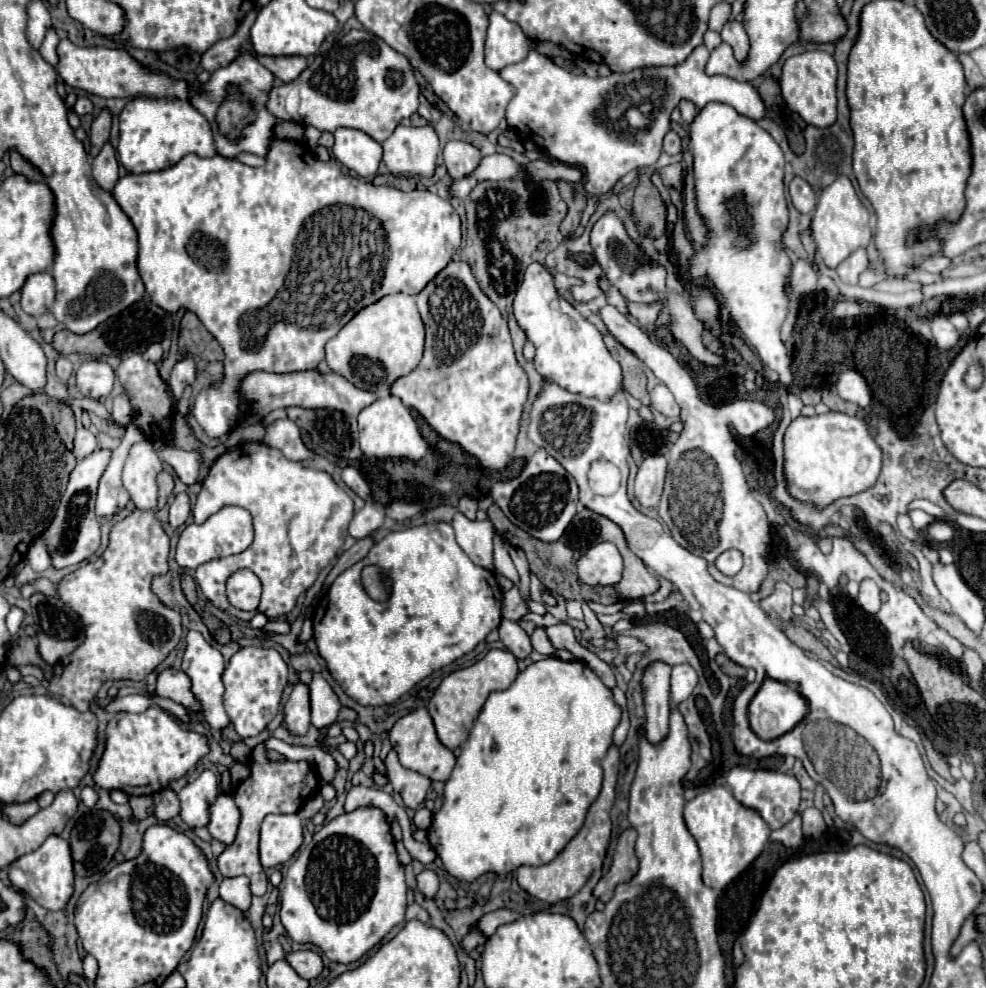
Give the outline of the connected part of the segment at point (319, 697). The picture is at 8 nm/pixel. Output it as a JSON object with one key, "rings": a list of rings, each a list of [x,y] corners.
{"rings":[[[314,674],[310,682],[310,706],[312,706],[312,726],[318,730],[336,722],[338,712],[342,708],[332,686],[322,678],[322,674]]]}

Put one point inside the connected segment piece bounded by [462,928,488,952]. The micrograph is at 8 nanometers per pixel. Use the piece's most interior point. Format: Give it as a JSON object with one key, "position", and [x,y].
{"position":[475,938]}

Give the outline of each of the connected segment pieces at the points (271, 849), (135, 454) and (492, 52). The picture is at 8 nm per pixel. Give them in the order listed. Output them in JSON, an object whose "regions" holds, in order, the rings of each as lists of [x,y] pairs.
{"regions":[[[[268,814],[260,832],[260,864],[264,868],[288,862],[302,844],[302,820],[298,814]]],[[[138,442],[130,448],[128,460],[124,464],[122,482],[130,492],[136,508],[154,510],[158,504],[158,474],[162,472],[162,462],[148,442]]],[[[492,12],[484,48],[486,66],[498,72],[504,66],[524,60],[528,52],[530,52],[530,40],[524,36],[520,26],[506,20],[502,14]]]]}

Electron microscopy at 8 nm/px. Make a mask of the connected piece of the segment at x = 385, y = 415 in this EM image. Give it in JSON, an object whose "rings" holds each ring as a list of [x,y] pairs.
{"rings":[[[384,396],[374,404],[366,406],[358,414],[360,426],[360,448],[368,458],[410,458],[420,460],[428,452],[428,442],[422,438],[418,424],[414,422],[410,410],[396,398]]]}

